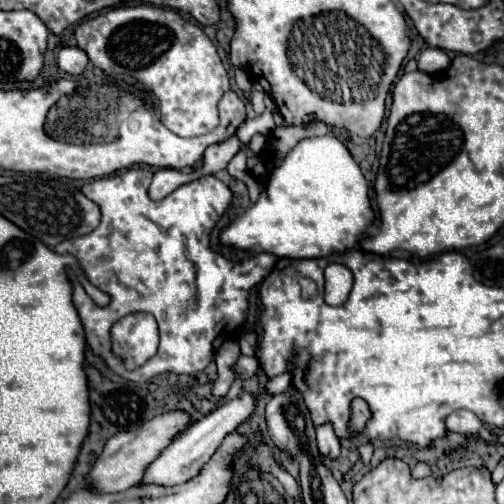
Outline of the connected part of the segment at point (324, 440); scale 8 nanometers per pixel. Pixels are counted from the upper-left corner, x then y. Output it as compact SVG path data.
M326 422L324 426L318 426L316 436L318 436L320 454L328 456L328 458L338 458L338 454L340 454L340 440L338 440L332 424Z

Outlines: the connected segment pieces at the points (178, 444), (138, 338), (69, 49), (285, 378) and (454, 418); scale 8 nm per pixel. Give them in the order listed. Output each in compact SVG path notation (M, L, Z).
M242 392L240 398L234 398L226 404L222 404L220 408L216 408L214 412L210 412L208 416L200 418L198 422L194 422L182 436L178 436L160 456L158 460L154 460L146 474L144 474L144 484L162 484L162 486L176 486L176 484L184 484L186 480L190 480L192 476L198 474L198 470L212 458L212 454L216 452L216 448L220 446L222 438L234 430L238 430L238 426L242 426L244 422L250 420L250 416L256 412L256 404L258 404L258 394L250 394L250 392Z
M136 312L112 328L112 350L118 354L128 370L140 368L158 348L158 324L152 314Z
M64 46L60 52L58 52L58 66L60 70L64 70L66 74L72 74L72 76L78 76L84 72L88 64L88 56L84 54L84 50L80 50L78 46Z
M292 358L288 360L288 370L286 370L284 374L280 374L280 376L272 378L272 380L268 382L266 390L268 390L268 392L272 392L272 394L280 394L280 392L284 392L290 384L292 384Z
M456 410L446 418L446 428L458 434L476 434L476 436L493 441L496 435L482 426L482 421L478 420L476 414L470 410Z

